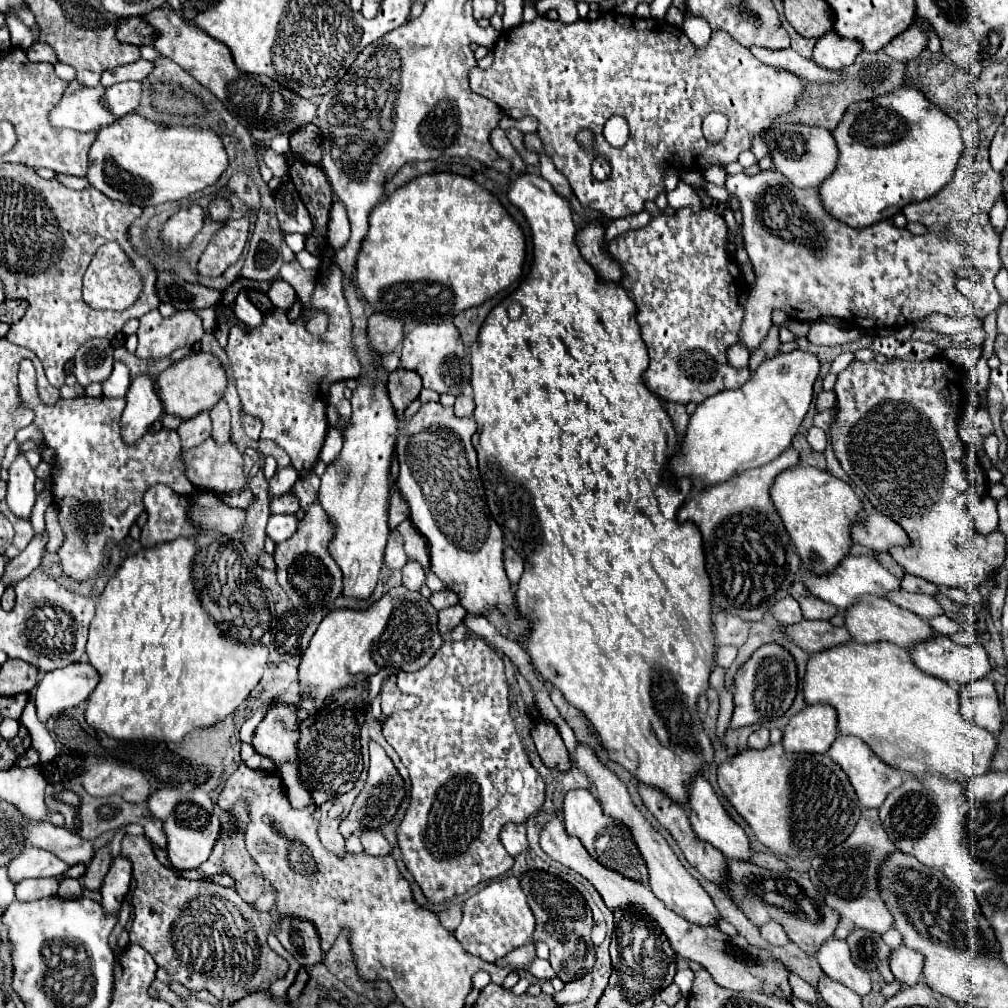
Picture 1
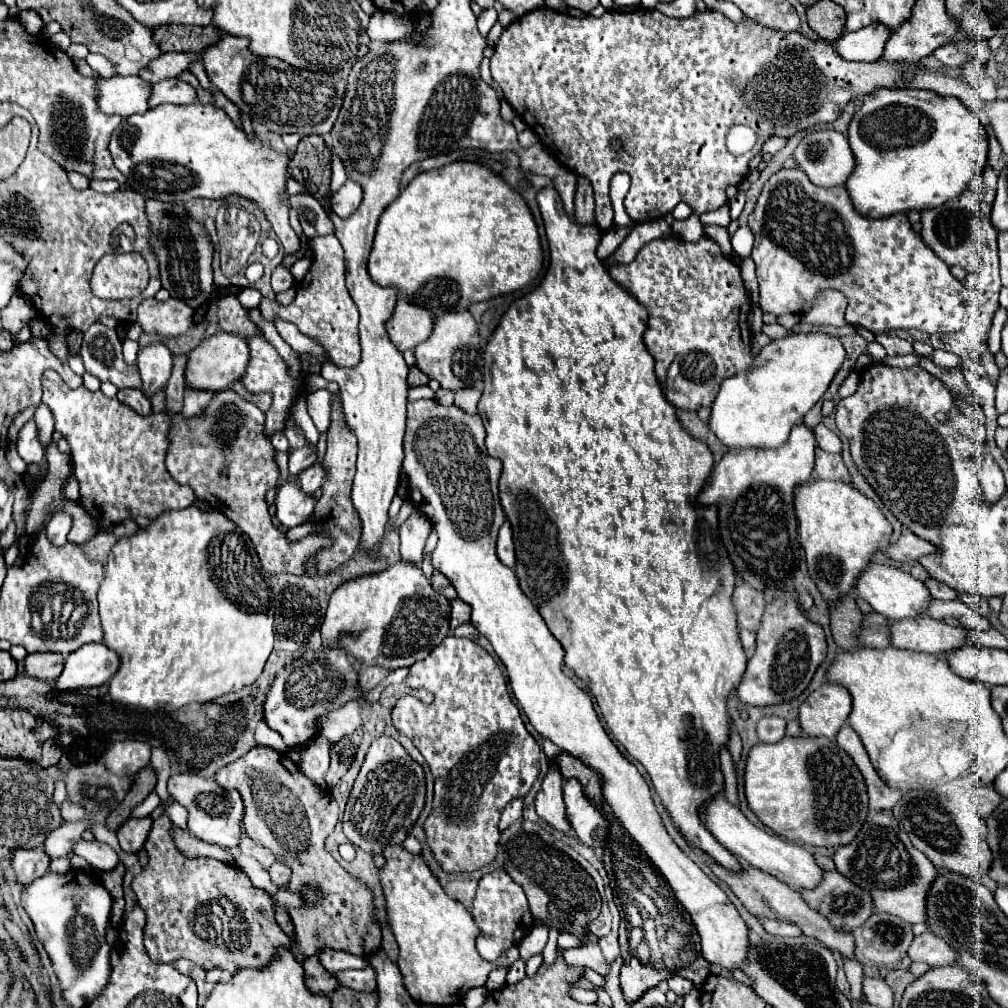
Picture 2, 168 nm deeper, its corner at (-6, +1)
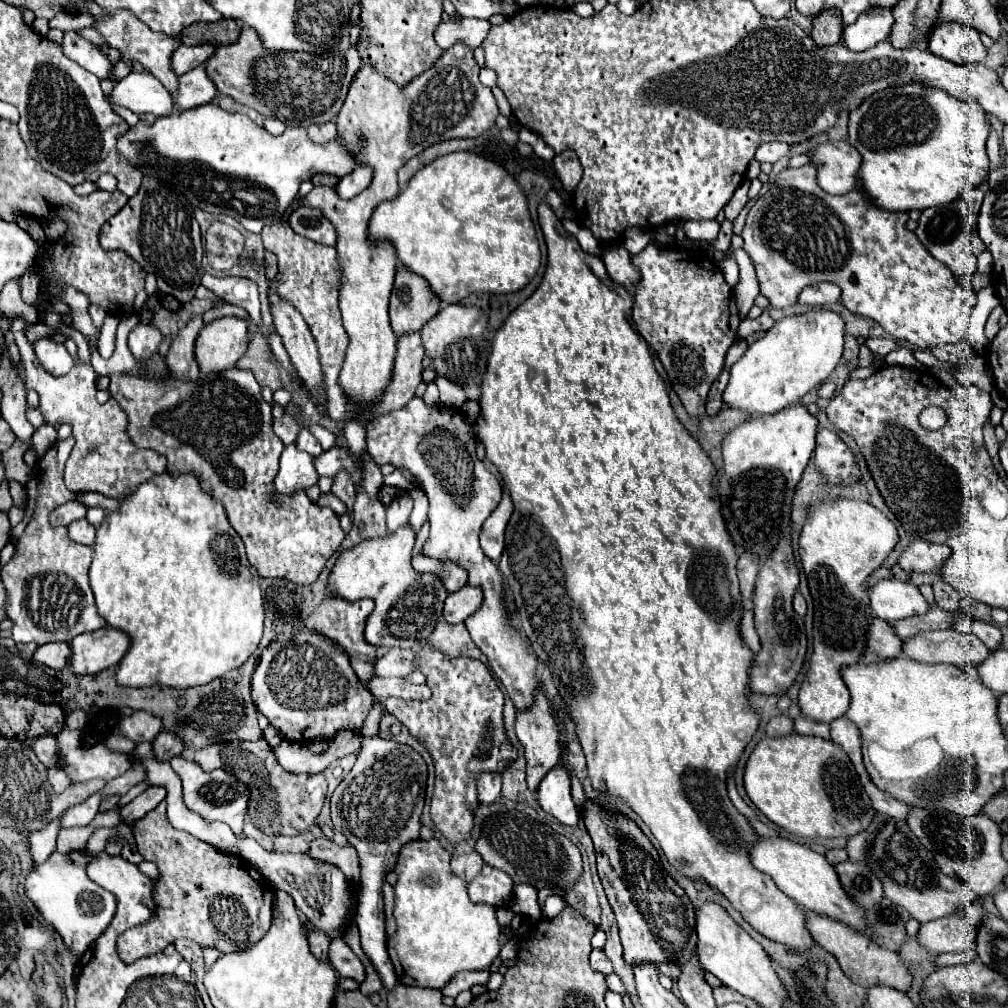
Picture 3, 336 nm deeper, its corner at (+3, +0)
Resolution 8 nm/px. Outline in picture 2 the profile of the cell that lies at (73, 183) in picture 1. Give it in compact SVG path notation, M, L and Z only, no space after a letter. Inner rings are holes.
M91 180L91 188L103 194L111 194L115 190L119 190L119 182L117 180Z

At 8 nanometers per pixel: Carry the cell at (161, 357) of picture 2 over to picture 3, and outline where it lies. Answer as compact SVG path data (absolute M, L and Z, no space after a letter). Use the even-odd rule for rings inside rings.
M140 323L140 325L130 333L128 345L130 345L130 351L132 351L132 355L136 357L136 361L146 363L148 359L152 359L152 357L156 355L160 341L162 341L162 335L160 335L160 331L158 331L156 327Z

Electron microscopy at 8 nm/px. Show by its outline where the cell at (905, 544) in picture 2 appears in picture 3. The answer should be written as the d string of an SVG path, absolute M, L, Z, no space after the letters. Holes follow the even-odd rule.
M914 539L900 555L898 565L904 571L912 571L912 573L932 571L932 569L938 569L942 561L948 559L948 555L950 555L950 549L946 545L934 545L924 539Z

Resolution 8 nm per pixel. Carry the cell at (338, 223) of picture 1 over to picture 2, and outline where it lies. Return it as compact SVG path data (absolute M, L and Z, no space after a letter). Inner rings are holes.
M347 180L331 198L331 206L335 214L339 214L341 218L347 218L353 210L357 210L361 200L363 200L361 186L355 180Z

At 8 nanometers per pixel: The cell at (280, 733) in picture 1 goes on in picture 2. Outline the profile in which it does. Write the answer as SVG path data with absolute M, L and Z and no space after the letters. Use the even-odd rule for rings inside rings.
M339 648L305 652L299 658L293 658L293 662L275 676L263 704L265 722L283 736L289 748L295 748L317 734L317 724L323 714L345 706L345 702L355 700L359 694L359 674L345 652Z

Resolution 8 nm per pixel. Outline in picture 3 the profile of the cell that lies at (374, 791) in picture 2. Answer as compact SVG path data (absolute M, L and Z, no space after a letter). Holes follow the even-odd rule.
M364 737L356 765L342 779L332 795L332 823L336 831L342 831L348 843L358 851L362 877L358 885L358 911L356 925L360 929L362 951L378 971L384 991L396 985L394 967L386 951L384 933L384 903L382 903L382 881L384 875L394 869L398 851L404 843L418 839L420 813L424 807L426 793L426 763L408 745L392 739Z

